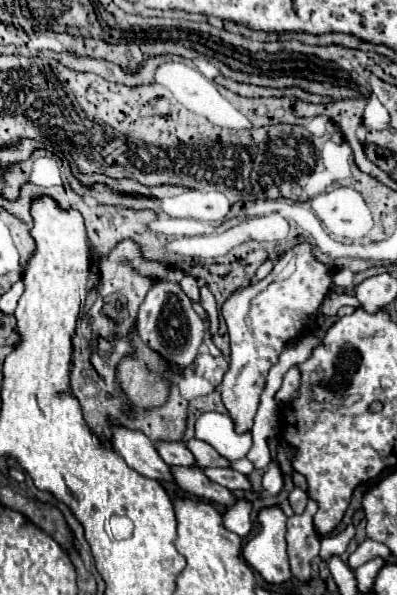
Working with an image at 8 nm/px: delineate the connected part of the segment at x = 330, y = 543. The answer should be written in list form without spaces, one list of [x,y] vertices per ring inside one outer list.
[[[348,526],[344,532],[336,534],[336,536],[326,536],[326,534],[318,534],[320,536],[320,542],[322,542],[322,548],[320,548],[320,556],[322,558],[330,558],[332,554],[342,554],[350,542],[350,538],[354,536],[354,526]]]

